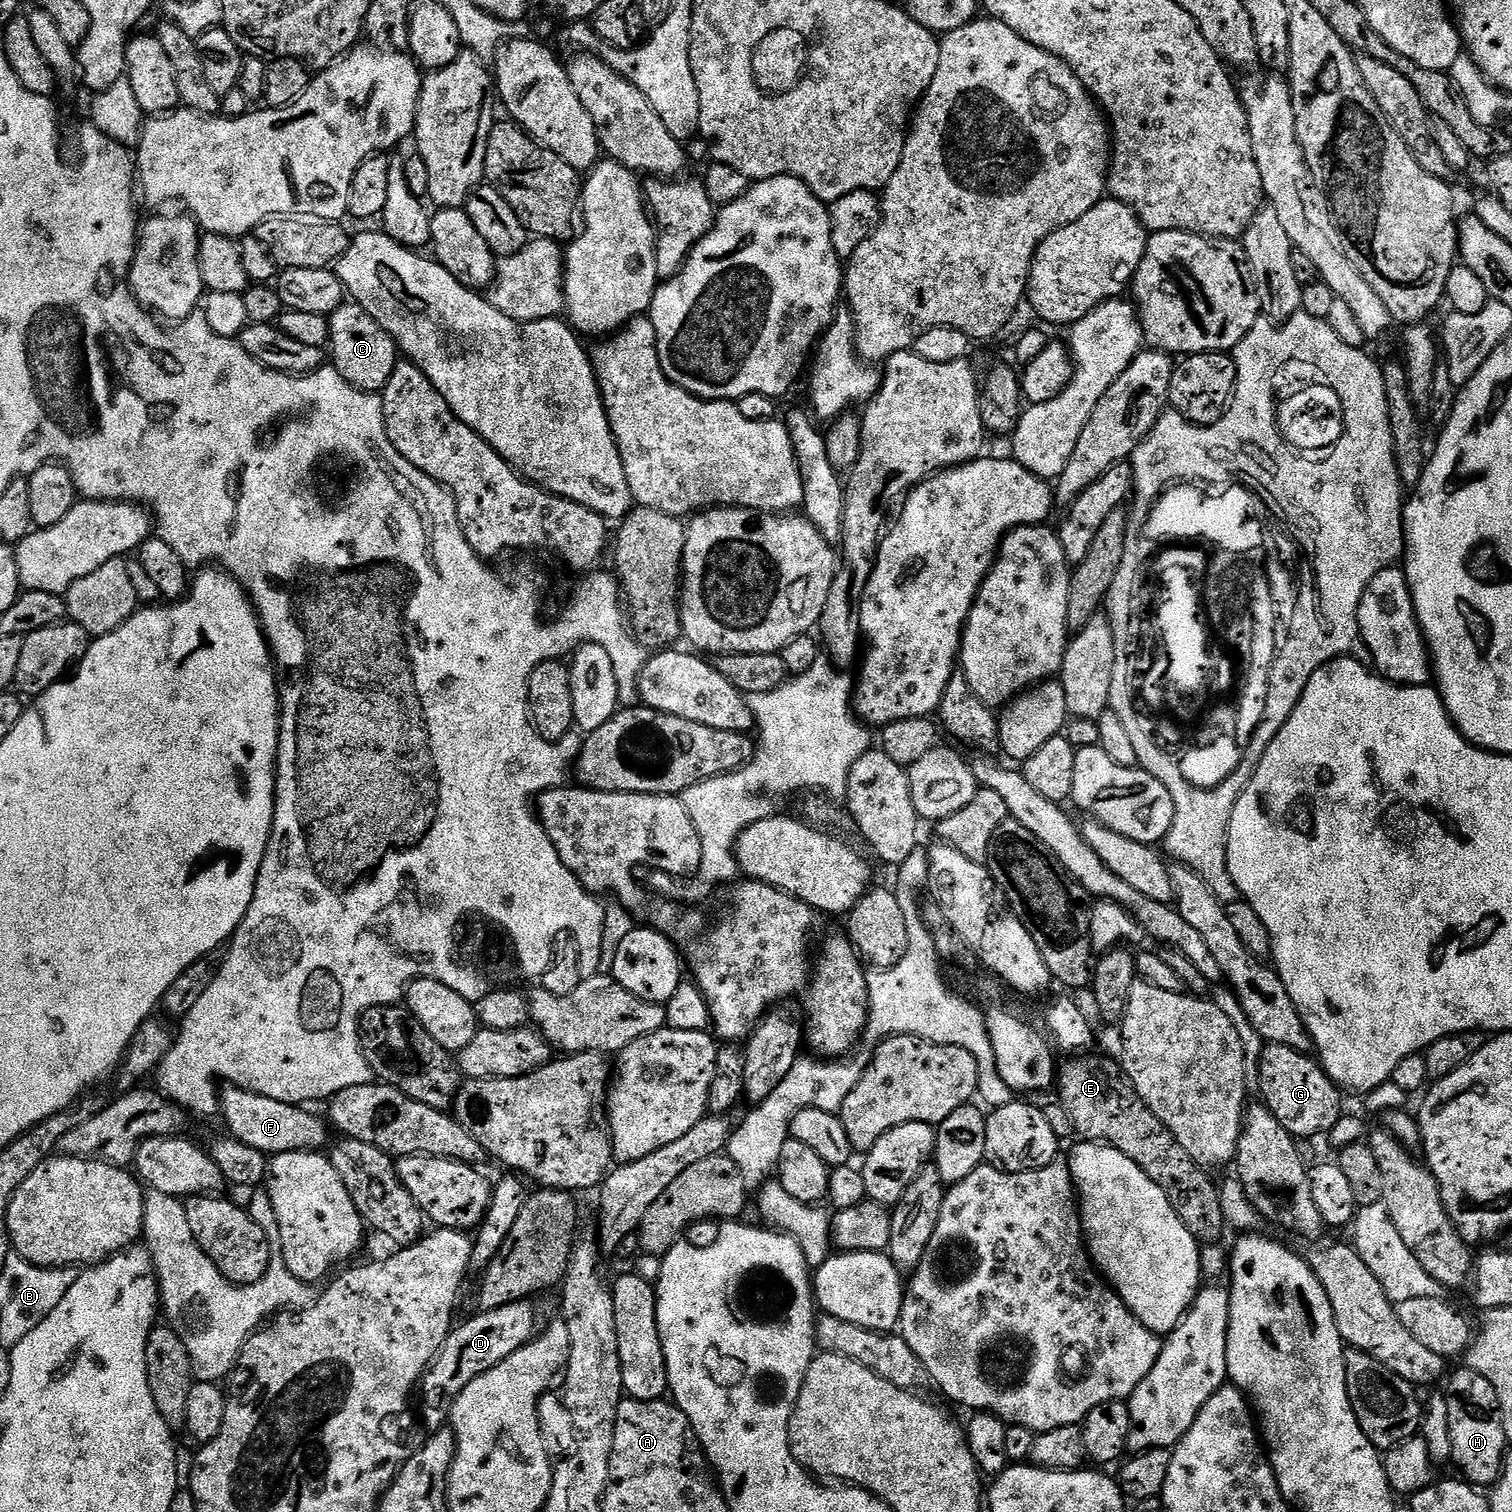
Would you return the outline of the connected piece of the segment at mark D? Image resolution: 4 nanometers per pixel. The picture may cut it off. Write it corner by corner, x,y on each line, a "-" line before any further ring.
527,1300
485,1309
449,1331
418,1384
418,1396
420,1392
424,1399
424,1412
430,1419
438,1419
443,1412
445,1415
451,1409
455,1396
474,1378
532,1342
536,1334
536,1314
531,1304
533,1303

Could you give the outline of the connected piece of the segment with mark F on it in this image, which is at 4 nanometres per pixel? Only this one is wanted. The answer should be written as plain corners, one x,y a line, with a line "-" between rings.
228,1086
220,1096
220,1112
224,1115
224,1124
228,1127
227,1135
231,1139
242,1142
254,1150
274,1157
287,1152
313,1152
324,1143
327,1145
330,1128
323,1119
308,1112
307,1107
278,1102
274,1098
259,1096
253,1092
245,1092
242,1088

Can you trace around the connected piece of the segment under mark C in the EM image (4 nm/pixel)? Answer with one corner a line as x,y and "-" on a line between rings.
345,302
340,307
335,308
332,311
332,315
327,317
327,322
328,343
326,345
326,352
330,357
330,364
332,360
333,366
336,367
337,374
352,387
349,389
355,390
357,393
379,394
383,392
390,374
398,363
398,349
392,339
359,306
352,302

